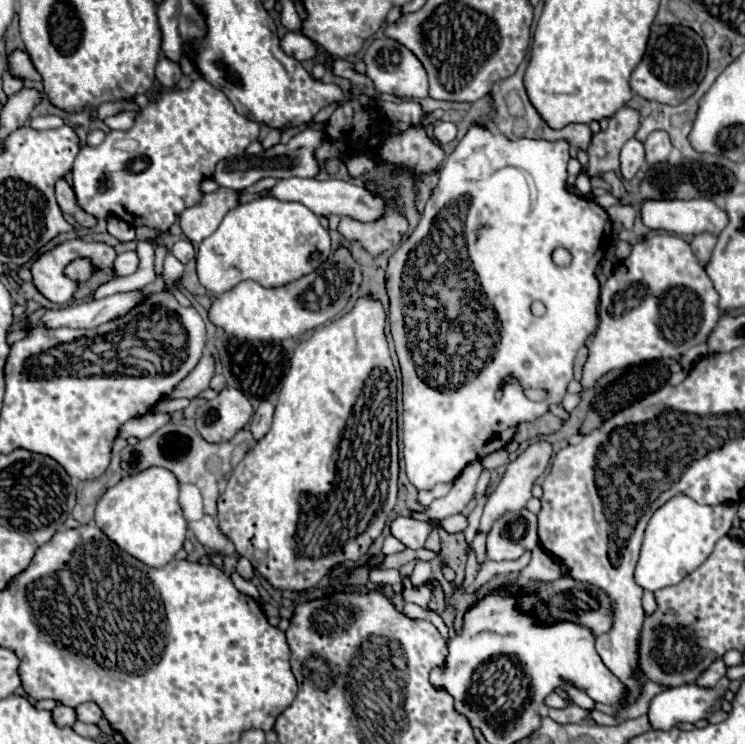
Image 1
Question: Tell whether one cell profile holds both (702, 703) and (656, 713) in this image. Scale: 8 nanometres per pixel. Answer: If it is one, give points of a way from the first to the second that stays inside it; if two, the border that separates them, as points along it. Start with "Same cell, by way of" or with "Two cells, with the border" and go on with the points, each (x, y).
Same cell, by way of (702, 705)

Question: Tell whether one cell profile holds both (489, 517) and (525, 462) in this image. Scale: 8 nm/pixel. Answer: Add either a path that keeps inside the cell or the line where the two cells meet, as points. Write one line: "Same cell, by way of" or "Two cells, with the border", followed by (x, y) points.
Same cell, by way of (513, 493)

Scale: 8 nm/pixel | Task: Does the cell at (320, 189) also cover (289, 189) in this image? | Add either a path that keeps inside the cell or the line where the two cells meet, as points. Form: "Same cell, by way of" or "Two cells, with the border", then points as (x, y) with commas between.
Same cell, by way of (314, 189), (299, 194)

